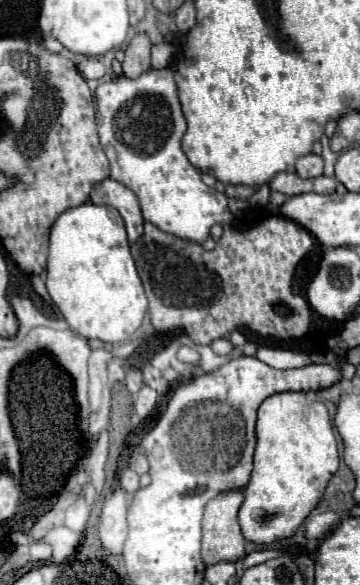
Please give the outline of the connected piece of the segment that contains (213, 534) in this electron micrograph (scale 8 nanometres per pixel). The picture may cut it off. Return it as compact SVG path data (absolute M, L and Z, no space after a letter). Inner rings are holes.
M238 487L238 489L228 489L228 491L222 491L218 497L210 499L208 505L206 505L206 511L204 511L204 521L202 521L202 531L204 531L204 537L202 537L202 559L206 565L212 565L212 563L218 563L218 561L236 561L240 559L242 555L246 555L246 539L240 531L240 525L238 525L238 509L244 501L244 489Z

